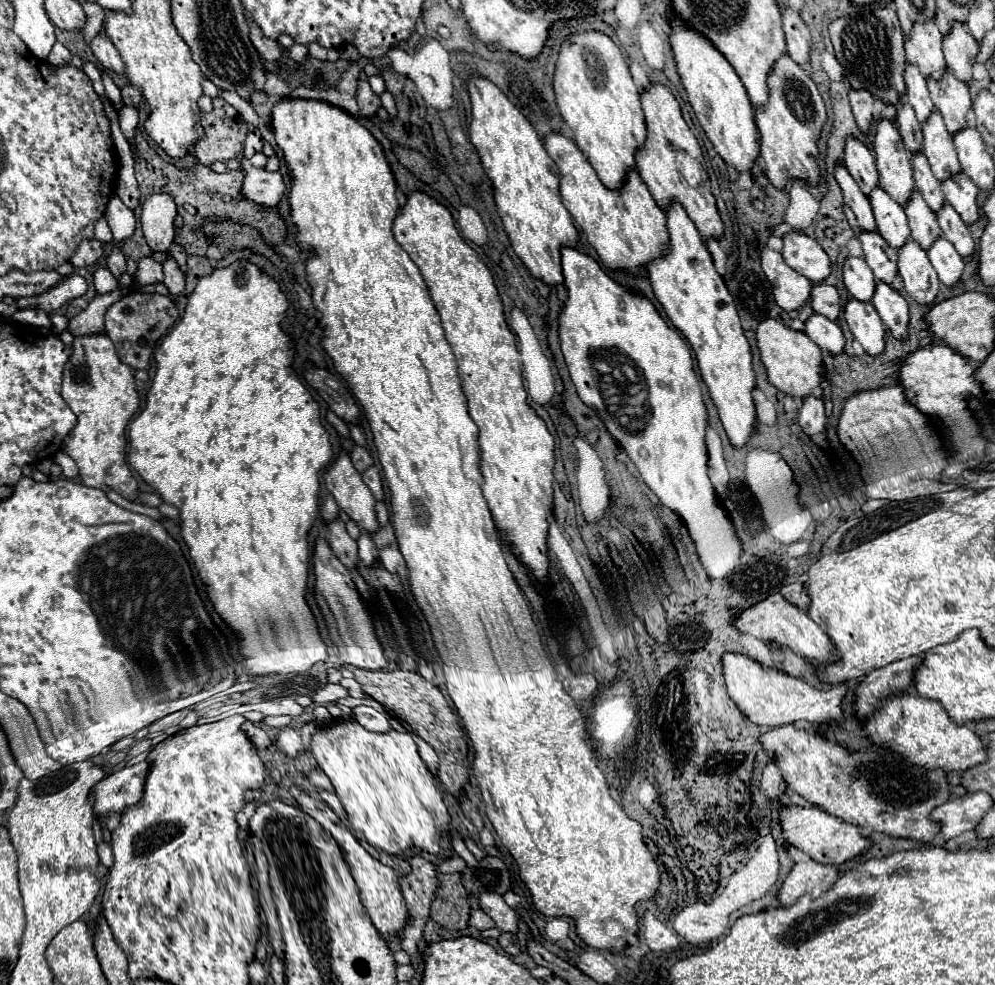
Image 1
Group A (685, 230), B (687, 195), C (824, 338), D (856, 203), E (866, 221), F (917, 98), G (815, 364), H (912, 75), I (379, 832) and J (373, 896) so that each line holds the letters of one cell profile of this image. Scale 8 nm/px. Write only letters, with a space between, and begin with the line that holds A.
A
B
C
D E
F H
G
I
J

